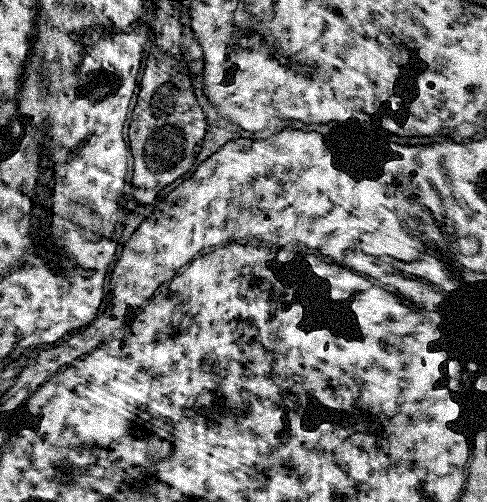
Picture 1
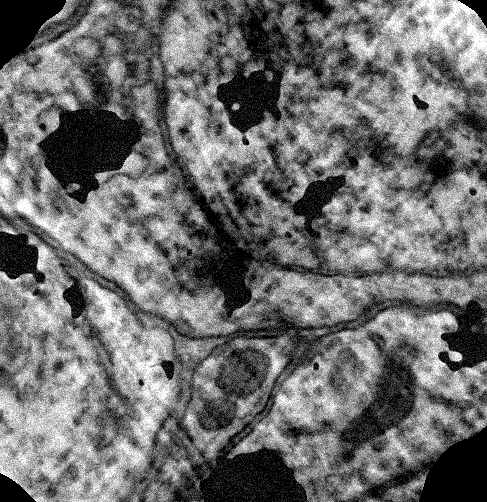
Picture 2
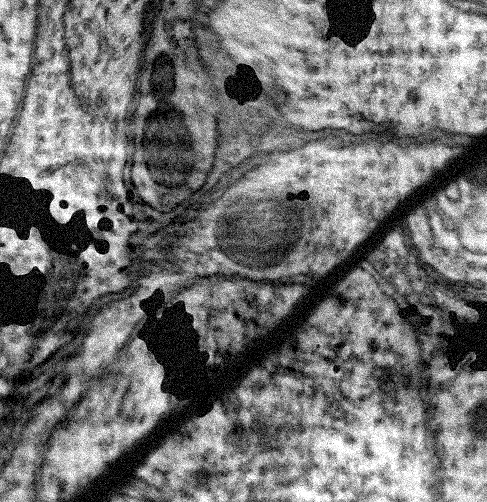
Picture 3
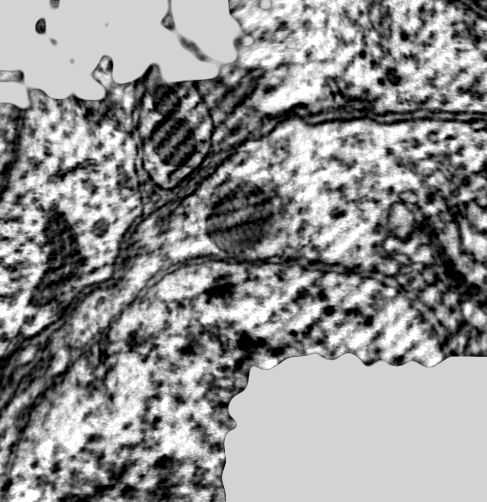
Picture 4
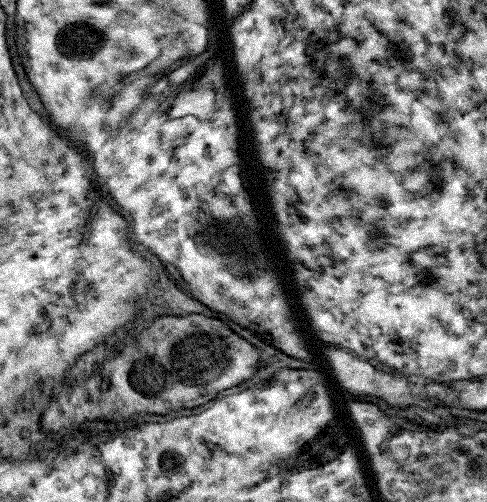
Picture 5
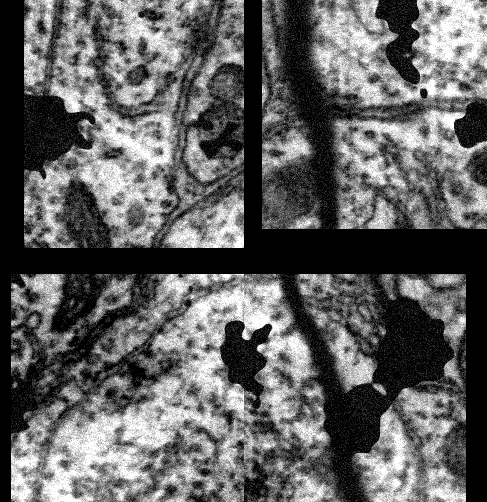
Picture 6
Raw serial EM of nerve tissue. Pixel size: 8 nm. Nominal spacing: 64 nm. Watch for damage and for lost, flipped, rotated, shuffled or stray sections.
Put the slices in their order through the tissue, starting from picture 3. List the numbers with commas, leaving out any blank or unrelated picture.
3, 4, 6, 5, 2, 1

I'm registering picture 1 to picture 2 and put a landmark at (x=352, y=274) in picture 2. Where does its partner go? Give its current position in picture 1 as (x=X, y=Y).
(x=143, y=306)

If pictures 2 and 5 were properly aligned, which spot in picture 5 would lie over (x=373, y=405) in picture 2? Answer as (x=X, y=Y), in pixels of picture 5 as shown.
(x=304, y=446)

